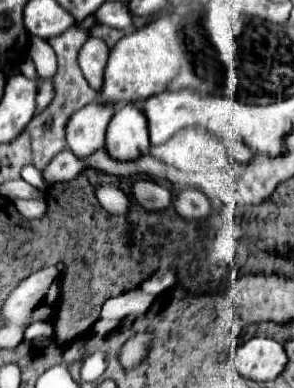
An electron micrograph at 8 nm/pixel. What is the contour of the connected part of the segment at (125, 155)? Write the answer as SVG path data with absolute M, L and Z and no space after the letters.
M126 104L122 110L116 110L108 124L104 148L114 160L136 160L148 154L148 122L140 106Z

